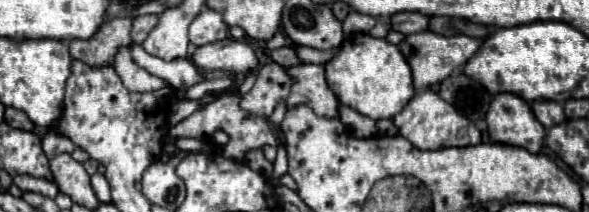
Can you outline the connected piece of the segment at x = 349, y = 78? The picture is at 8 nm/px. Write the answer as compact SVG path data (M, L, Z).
M360 32L348 34L336 56L322 66L326 70L326 82L330 82L330 90L338 94L338 100L372 120L392 118L414 96L412 70L408 62L398 46L386 42L384 38L372 38L370 34Z

